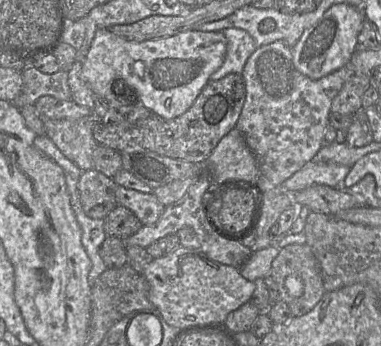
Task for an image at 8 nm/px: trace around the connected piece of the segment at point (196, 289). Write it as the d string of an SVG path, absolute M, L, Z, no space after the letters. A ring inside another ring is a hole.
M178 246L169 254L153 259L152 262L150 262L144 268L144 270L142 271L142 275L145 277L149 284L149 300L152 306L159 312L159 314L163 317L167 324L175 327L176 329L192 324L225 323L224 321L226 321L228 314L238 309L244 303L248 302L255 290L254 282L245 279L241 275L239 268L212 261L201 250L188 249L182 246Z

